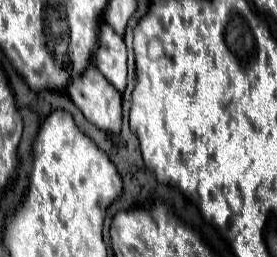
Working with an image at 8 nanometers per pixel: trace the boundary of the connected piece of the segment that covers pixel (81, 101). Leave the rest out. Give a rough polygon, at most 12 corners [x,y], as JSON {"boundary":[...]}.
{"boundary":[[94,65],[68,95],[102,131],[120,133],[122,95]]}

